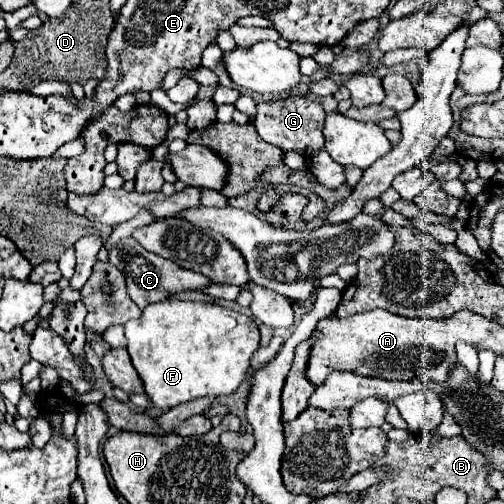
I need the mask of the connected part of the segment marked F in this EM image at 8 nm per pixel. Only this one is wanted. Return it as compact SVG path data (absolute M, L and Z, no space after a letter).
M200 301L152 303L140 319L132 319L124 327L130 359L144 381L146 395L158 409L172 409L200 397L232 395L250 379L250 357L260 347L260 331L252 317Z

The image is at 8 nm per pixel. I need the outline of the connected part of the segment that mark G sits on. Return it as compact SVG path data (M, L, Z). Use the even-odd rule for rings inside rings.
M292 95L284 101L258 103L258 117L254 121L254 127L264 141L280 147L282 151L296 151L302 157L312 157L324 149L324 135L322 135L324 119L326 111L322 109L320 103L300 95Z

